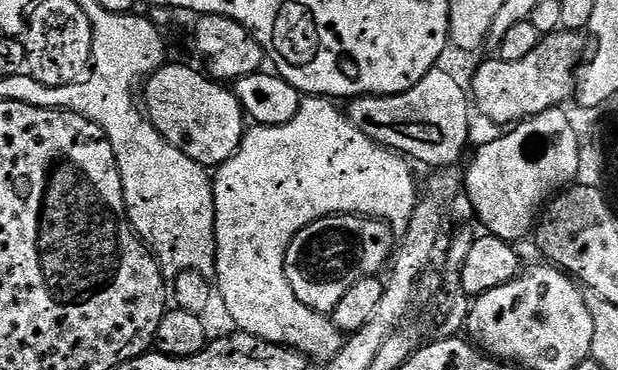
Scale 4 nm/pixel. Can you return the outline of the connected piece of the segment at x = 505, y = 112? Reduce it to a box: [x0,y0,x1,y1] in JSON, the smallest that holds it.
[470,30,586,125]

